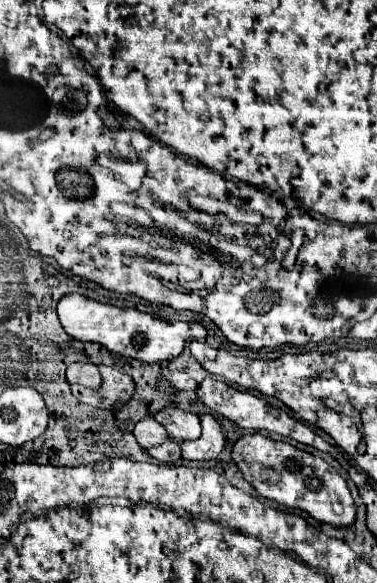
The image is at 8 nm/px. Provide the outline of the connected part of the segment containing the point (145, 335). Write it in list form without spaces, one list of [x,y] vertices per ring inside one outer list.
[[[79,293],[65,295],[57,305],[59,321],[63,329],[79,339],[79,341],[93,341],[107,347],[113,353],[123,357],[133,357],[143,363],[159,363],[181,355],[185,343],[190,339],[205,338],[207,330],[199,323],[183,323],[183,321],[163,321],[151,317],[149,313],[141,313],[137,309],[121,309],[109,303],[99,303]]]

